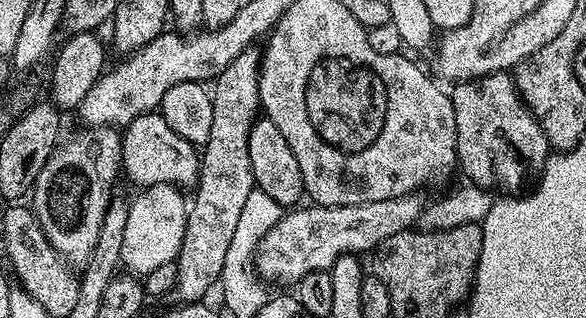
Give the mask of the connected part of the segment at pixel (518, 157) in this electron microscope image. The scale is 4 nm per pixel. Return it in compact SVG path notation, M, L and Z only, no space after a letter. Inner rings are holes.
M509 71L455 83L450 101L452 110L456 110L457 167L460 172L462 168L469 183L477 188L499 188L502 191L499 193L514 194L519 191L517 188L525 189L541 173L552 149L540 122L522 100Z

